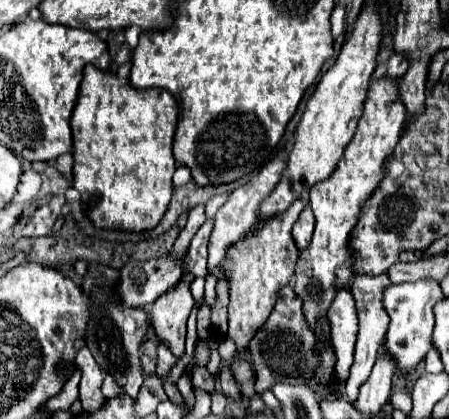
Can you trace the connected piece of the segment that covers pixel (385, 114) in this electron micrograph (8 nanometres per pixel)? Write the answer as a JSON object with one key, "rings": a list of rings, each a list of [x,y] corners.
{"rings":[[[382,75],[372,81],[356,135],[344,149],[344,155],[338,161],[334,173],[328,179],[310,187],[310,207],[316,215],[316,229],[310,245],[300,251],[294,273],[294,291],[298,291],[298,295],[302,295],[302,301],[306,303],[306,319],[312,329],[316,327],[316,319],[328,313],[334,291],[338,287],[348,287],[348,283],[352,281],[354,257],[348,249],[350,231],[358,221],[358,211],[362,203],[370,197],[370,191],[378,187],[378,179],[382,179],[382,163],[386,161],[386,155],[390,155],[390,151],[394,149],[394,143],[398,143],[404,121],[406,107],[398,93],[398,79]]]}

